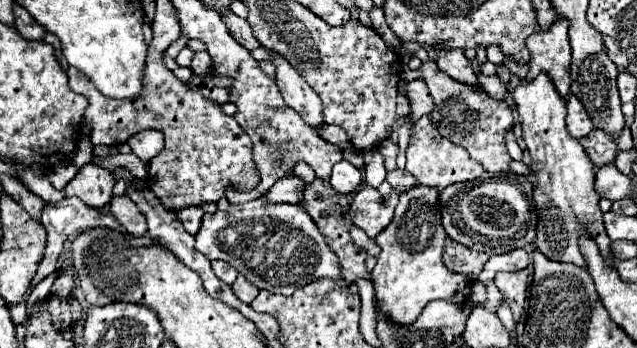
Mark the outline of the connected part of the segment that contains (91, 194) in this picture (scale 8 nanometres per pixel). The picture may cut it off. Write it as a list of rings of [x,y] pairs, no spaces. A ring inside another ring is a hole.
[[[85,164],[65,186],[65,196],[77,196],[91,208],[103,208],[113,196],[115,178],[97,164]]]

